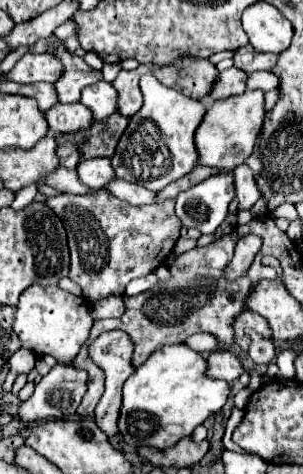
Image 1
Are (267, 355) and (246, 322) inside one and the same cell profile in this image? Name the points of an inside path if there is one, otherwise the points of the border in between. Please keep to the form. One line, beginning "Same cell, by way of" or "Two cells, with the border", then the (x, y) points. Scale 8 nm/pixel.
Two cells, with the border (247, 351), (252, 339), (252, 335), (259, 334), (261, 337), (270, 338)

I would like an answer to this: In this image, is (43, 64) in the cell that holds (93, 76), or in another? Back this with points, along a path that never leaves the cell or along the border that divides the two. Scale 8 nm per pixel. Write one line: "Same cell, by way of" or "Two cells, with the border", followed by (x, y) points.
Two cells, with the border (46, 52), (50, 53), (50, 56), (57, 57), (57, 59), (62, 63), (61, 77), (59, 77), (54, 84)

